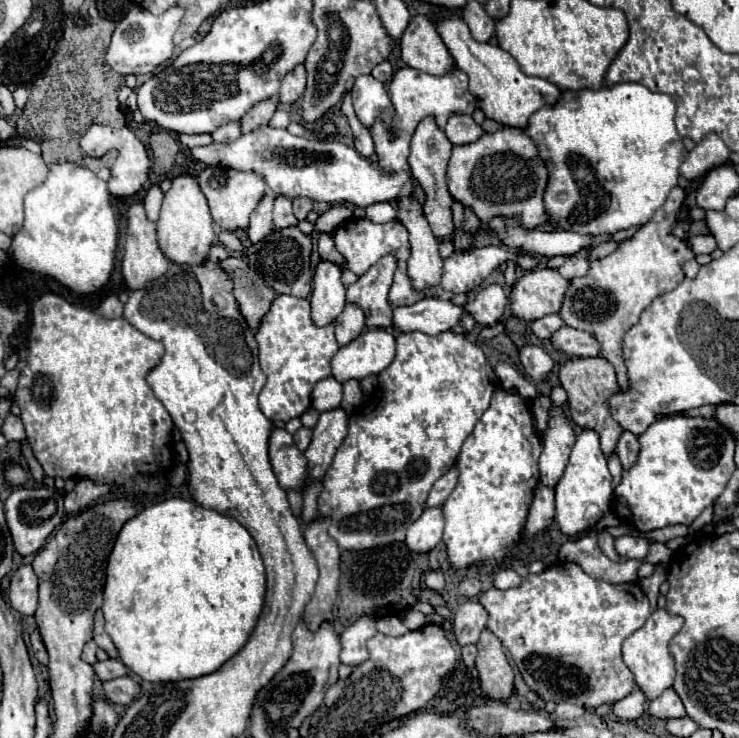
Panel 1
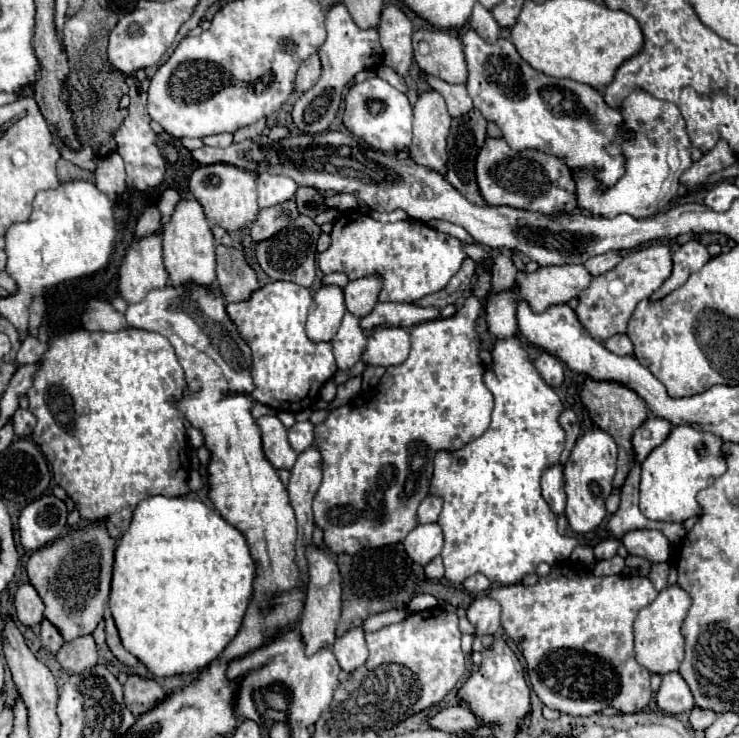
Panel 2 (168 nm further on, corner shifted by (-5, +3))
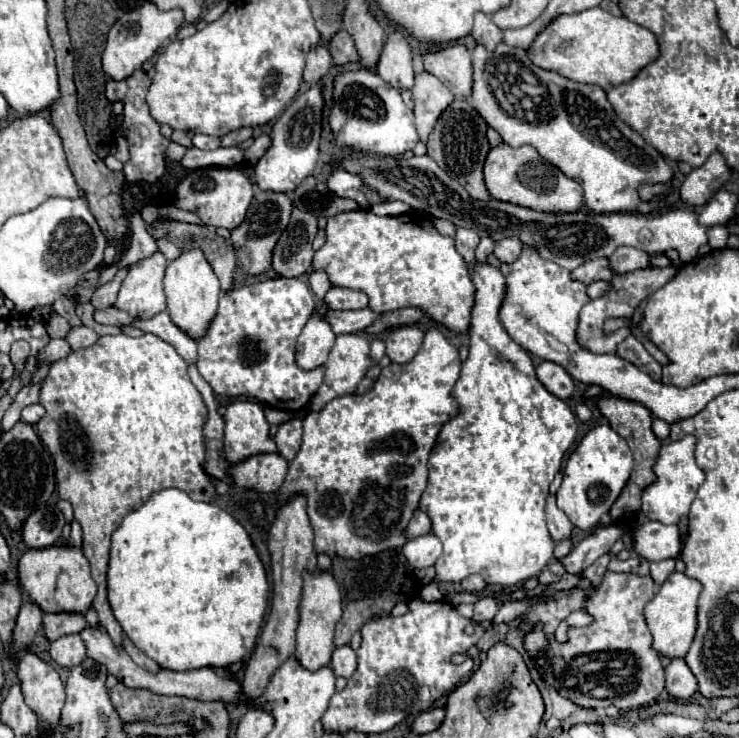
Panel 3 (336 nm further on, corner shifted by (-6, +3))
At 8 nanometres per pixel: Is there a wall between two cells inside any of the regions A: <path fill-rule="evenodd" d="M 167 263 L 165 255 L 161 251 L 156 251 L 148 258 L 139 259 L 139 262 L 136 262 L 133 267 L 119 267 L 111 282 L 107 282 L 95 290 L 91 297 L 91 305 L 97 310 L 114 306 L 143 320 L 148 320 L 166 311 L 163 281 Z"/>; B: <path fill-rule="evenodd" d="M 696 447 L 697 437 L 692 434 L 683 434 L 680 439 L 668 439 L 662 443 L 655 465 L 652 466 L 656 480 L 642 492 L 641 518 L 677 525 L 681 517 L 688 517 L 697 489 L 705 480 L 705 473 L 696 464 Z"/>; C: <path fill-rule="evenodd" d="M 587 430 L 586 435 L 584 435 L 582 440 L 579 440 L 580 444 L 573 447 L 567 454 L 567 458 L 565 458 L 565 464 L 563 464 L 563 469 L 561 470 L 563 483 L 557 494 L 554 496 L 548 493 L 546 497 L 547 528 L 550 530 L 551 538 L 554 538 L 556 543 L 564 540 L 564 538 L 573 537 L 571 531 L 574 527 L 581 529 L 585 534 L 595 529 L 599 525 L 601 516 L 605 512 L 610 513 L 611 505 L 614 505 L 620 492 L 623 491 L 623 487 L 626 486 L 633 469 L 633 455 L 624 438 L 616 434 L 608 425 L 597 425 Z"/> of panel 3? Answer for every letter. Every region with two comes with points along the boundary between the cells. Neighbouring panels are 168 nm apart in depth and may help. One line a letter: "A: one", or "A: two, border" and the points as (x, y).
A: two, border (130, 267), (120, 283), (114, 305)
B: one
C: two, border (556, 495), (556, 505), (574, 526)

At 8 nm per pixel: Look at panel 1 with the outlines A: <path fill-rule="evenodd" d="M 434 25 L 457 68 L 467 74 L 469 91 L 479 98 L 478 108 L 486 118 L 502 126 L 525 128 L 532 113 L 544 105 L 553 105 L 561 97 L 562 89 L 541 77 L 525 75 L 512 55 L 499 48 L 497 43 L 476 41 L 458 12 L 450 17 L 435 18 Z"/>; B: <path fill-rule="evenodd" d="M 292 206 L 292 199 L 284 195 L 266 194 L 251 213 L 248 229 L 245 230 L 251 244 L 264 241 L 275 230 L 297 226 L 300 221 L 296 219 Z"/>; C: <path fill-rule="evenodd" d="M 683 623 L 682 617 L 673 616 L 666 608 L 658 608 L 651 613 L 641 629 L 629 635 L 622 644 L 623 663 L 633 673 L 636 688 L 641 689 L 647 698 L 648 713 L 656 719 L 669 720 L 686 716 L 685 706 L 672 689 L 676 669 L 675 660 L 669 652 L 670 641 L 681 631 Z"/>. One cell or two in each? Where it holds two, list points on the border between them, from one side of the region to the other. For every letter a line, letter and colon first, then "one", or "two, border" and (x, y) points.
A: one
B: two, border (275, 195), (272, 211), (272, 223), (275, 229)
C: two, border (671, 688), (666, 688), (648, 703)

